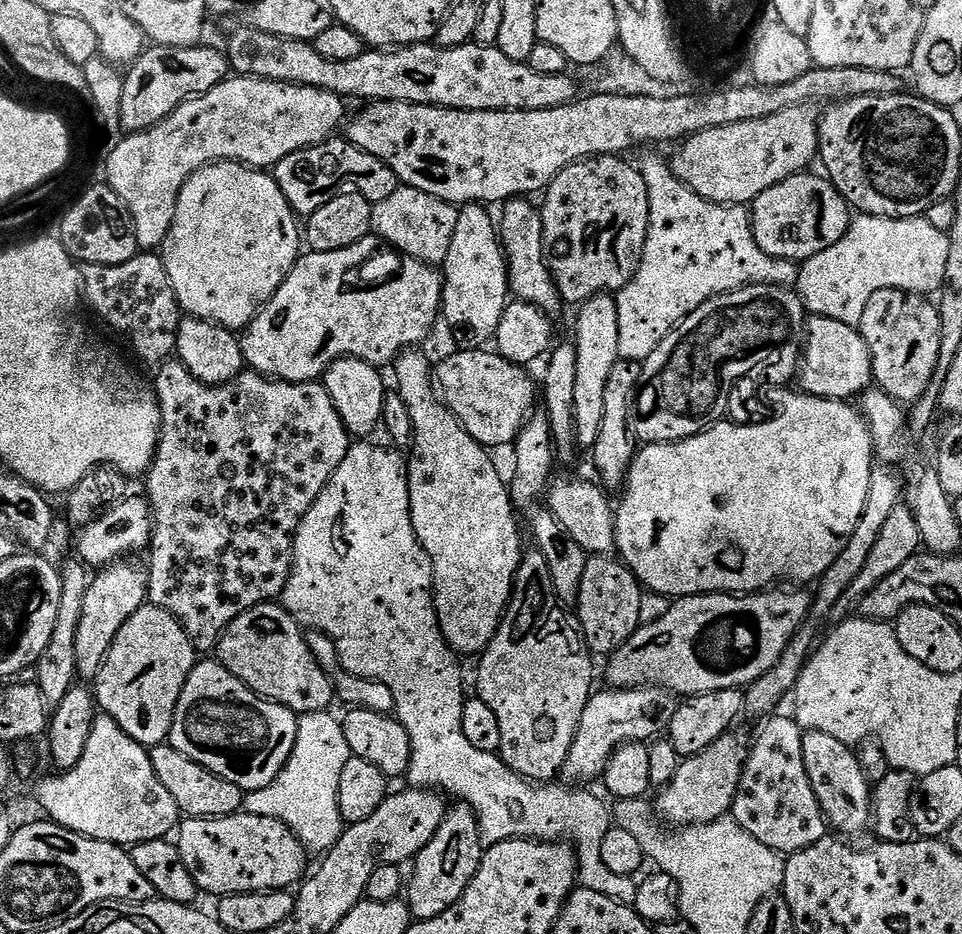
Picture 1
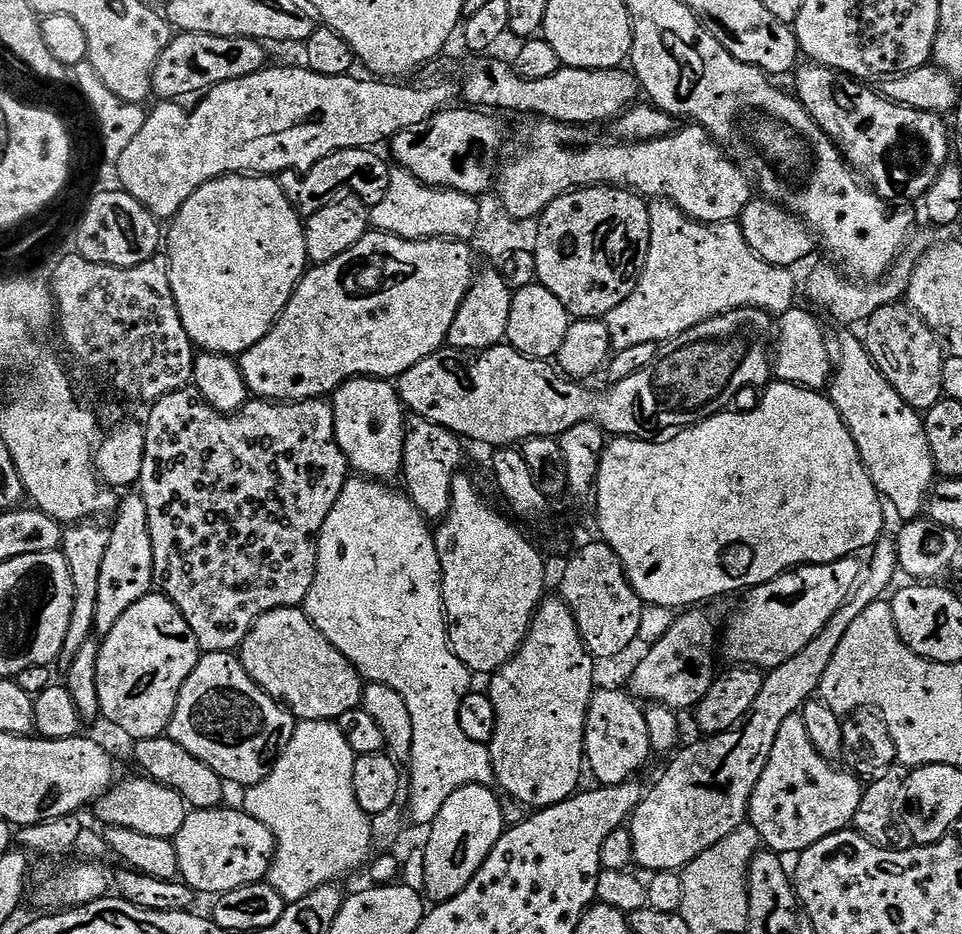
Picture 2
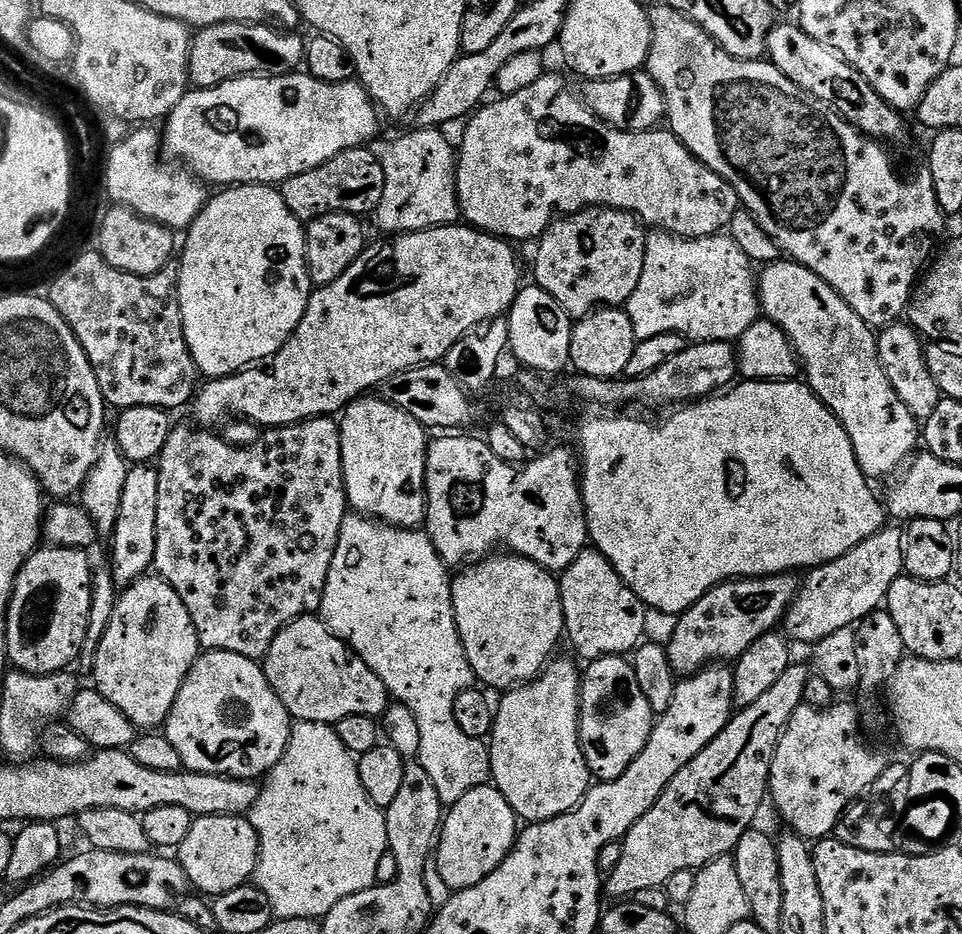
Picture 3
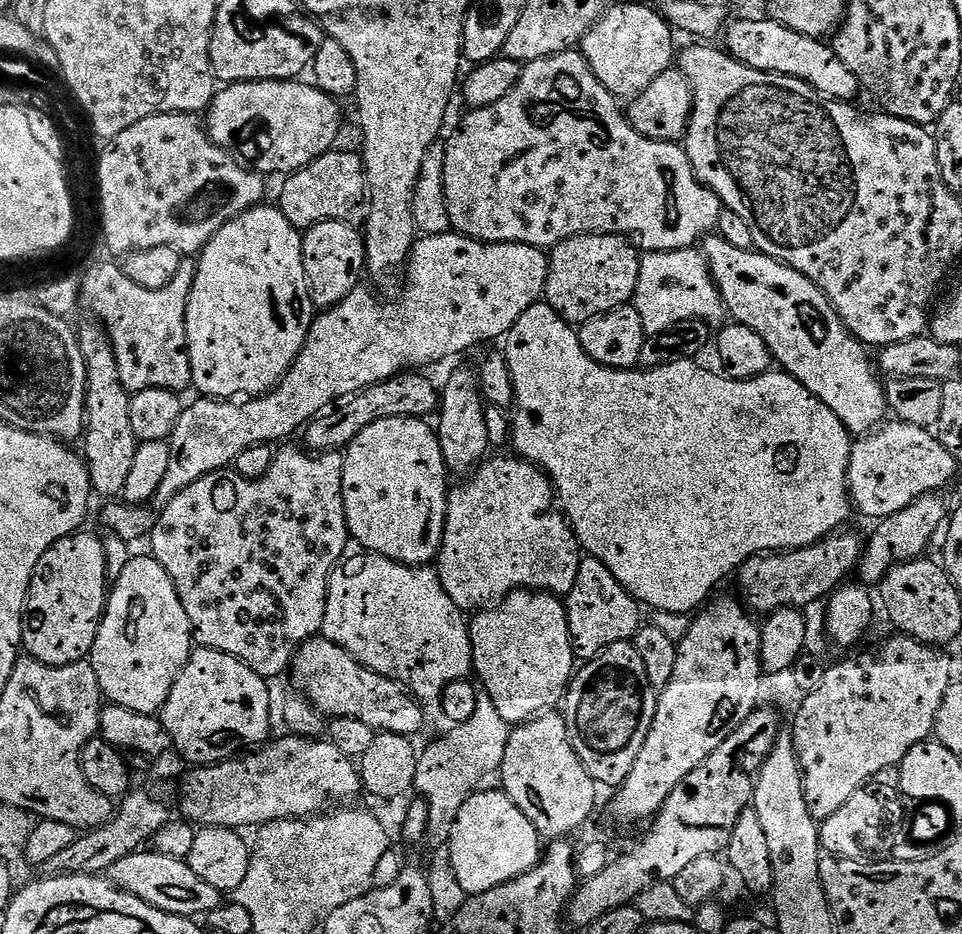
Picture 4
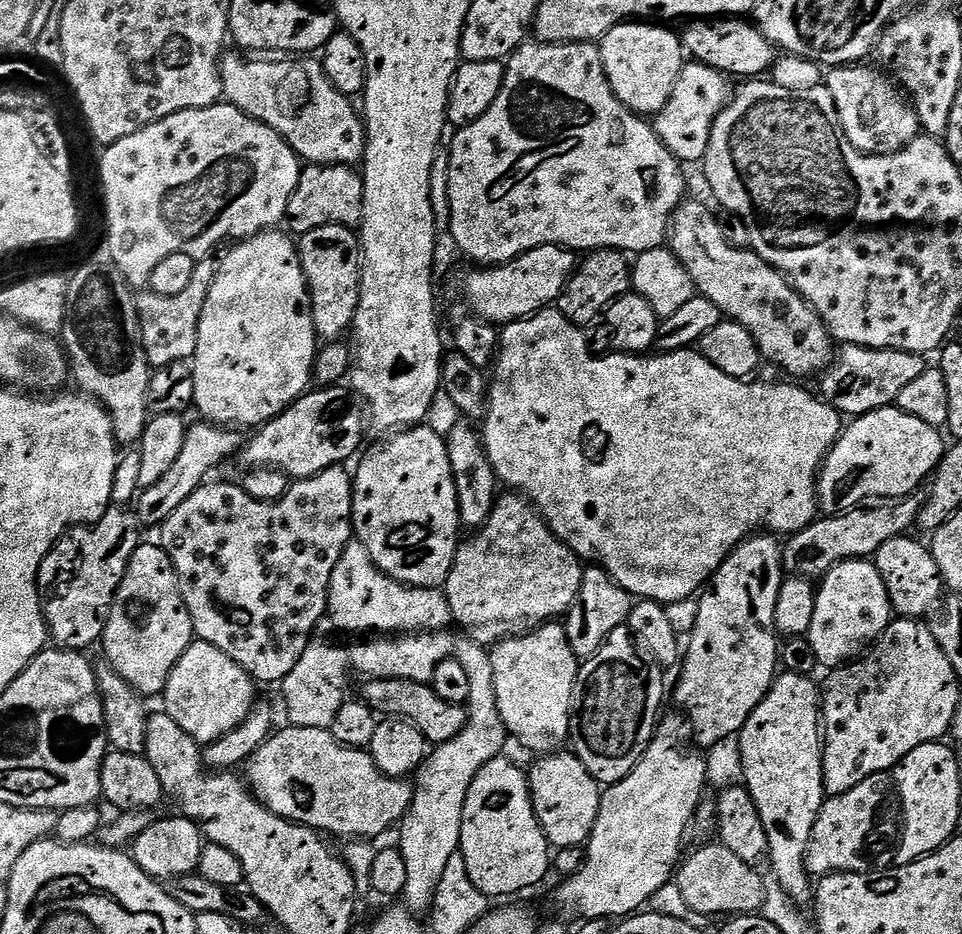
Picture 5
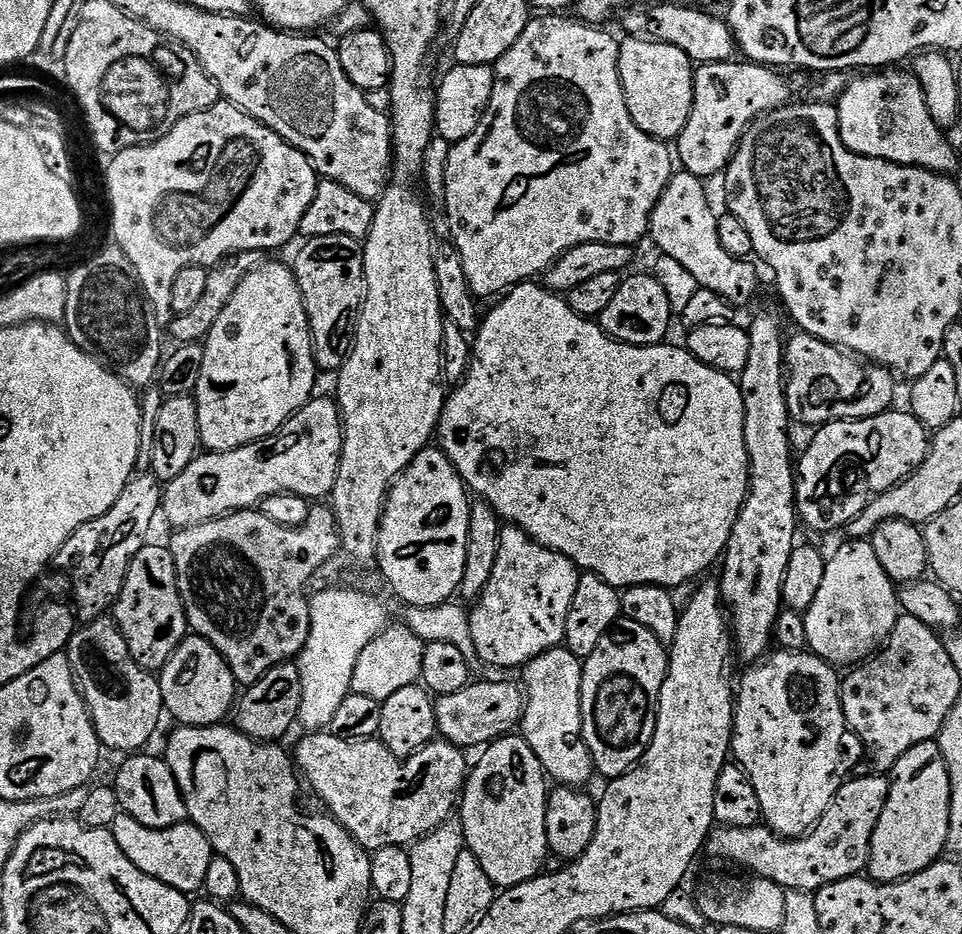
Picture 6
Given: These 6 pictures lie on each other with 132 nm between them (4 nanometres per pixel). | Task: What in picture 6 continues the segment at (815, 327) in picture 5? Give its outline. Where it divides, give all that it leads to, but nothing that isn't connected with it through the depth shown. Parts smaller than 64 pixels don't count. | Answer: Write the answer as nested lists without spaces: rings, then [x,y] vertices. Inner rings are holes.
[[[683,170],[677,171],[673,175],[668,184],[668,189],[662,194],[662,198],[652,211],[650,240],[653,240],[661,248],[659,251],[663,255],[674,258],[674,262],[678,262],[681,266],[686,266],[686,270],[690,270],[690,274],[694,274],[699,287],[718,294],[733,306],[748,304],[756,296],[756,268],[752,265],[751,259],[739,260],[730,254],[726,254],[722,242],[718,242],[718,212],[712,209],[704,184],[705,181],[701,177]]]

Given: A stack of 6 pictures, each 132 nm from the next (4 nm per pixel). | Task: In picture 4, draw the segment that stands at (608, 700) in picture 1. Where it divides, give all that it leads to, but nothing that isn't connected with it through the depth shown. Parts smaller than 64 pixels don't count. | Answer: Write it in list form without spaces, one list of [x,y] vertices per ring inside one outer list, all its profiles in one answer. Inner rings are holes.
[[[848,531],[834,532],[831,536],[820,540],[817,544],[811,544],[805,548],[792,548],[788,552],[769,552],[758,556],[751,556],[738,570],[741,596],[739,596],[739,599],[744,607],[753,613],[761,612],[761,614],[776,612],[780,608],[799,608],[804,610],[807,609],[807,604],[812,604],[815,600],[820,599],[820,601],[823,601],[831,596],[837,588],[841,587],[851,577],[848,576],[851,572],[853,575],[857,571],[860,557],[864,551],[865,541],[862,539],[862,536],[860,540],[858,533]]]

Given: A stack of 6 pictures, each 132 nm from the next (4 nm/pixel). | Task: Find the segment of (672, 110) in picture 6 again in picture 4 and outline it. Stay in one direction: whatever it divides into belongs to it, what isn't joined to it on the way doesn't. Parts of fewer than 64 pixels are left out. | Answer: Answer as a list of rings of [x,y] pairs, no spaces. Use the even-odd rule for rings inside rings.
[[[613,3],[600,17],[578,48],[583,52],[590,70],[606,86],[606,90],[617,98],[637,96],[654,78],[661,76],[667,68],[673,67],[673,29],[659,11],[644,4]]]

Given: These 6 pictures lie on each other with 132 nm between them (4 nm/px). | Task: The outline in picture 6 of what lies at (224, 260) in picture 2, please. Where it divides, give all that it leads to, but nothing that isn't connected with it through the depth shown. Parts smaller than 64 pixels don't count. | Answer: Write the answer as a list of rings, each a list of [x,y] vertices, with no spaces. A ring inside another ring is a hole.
[[[265,262],[246,274],[202,343],[202,374],[198,374],[194,399],[200,443],[209,452],[232,452],[272,436],[299,408],[306,406],[317,391],[318,369],[312,351],[312,331],[296,273],[289,265],[287,268],[284,264]]]

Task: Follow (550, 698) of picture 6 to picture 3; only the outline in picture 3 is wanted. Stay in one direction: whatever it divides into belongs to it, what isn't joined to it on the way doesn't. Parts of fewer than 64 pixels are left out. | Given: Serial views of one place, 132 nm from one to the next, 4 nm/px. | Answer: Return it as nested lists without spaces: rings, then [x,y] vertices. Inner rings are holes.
[[[489,554],[461,567],[452,581],[452,605],[466,658],[477,681],[485,689],[511,690],[529,680],[535,680],[548,667],[554,656],[552,651],[559,646],[560,640],[562,644],[565,635],[559,579],[538,566],[538,562],[530,562],[525,556]]]

